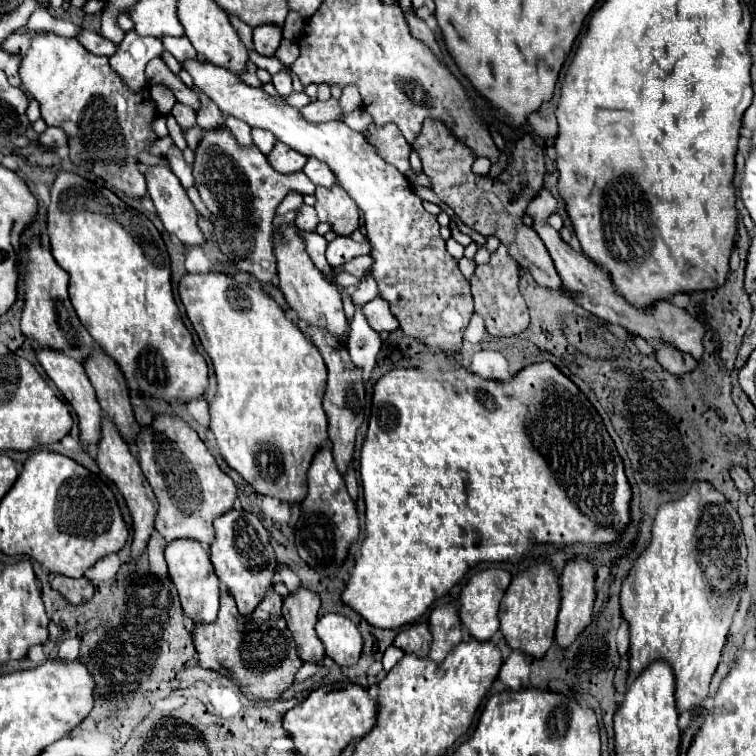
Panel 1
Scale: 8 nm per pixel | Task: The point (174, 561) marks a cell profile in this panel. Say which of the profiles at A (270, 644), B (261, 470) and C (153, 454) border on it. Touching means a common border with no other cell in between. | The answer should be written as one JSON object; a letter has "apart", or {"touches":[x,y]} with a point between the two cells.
{"A":{"touches":[217,612]},"B":"apart","C":{"touches":[189,539]}}

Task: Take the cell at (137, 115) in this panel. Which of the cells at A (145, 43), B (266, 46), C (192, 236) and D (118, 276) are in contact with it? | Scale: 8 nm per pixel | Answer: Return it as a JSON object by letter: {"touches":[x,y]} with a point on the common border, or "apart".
{"A":{"touches":[122,77]},"B":"apart","C":{"touches":[146,182]},"D":{"touches":[107,186]}}

